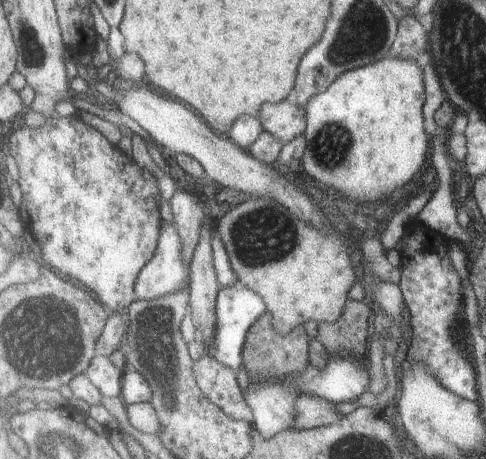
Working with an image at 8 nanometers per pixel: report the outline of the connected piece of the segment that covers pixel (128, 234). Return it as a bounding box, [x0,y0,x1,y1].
[9,116,163,316]

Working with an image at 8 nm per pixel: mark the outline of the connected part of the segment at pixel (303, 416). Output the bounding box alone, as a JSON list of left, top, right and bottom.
[297,396,345,432]

